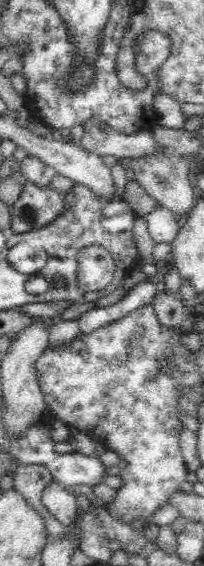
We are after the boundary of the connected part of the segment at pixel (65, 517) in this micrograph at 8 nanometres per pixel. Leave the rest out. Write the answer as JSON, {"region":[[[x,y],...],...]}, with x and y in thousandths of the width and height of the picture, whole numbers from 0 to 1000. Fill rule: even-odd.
{"region":[[[255,848],[201,869],[201,885],[250,910],[289,919],[294,926],[358,924],[377,910],[377,873],[353,862],[309,860],[275,848]]]}

